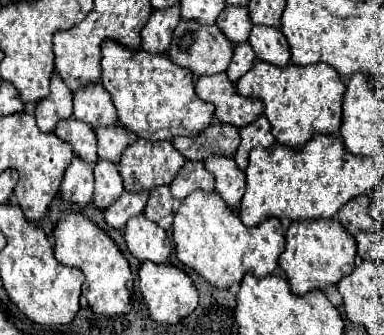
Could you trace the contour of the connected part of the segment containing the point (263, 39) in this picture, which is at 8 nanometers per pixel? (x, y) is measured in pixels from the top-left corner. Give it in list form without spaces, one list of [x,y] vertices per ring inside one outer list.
[[[255,25],[249,37],[249,43],[257,55],[257,59],[277,65],[277,67],[285,67],[289,65],[289,43],[285,41],[285,35],[281,33],[281,29],[275,27],[265,27],[265,25]]]

